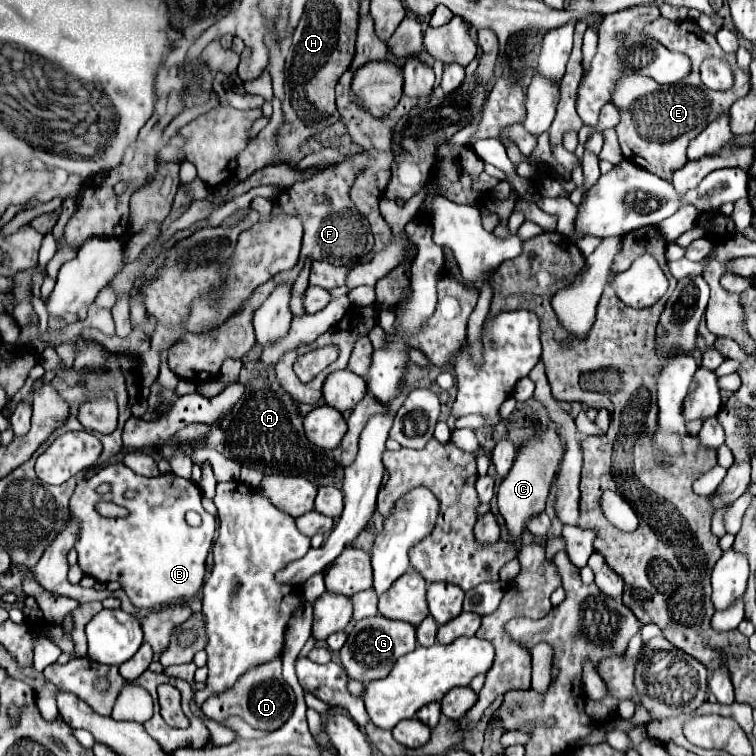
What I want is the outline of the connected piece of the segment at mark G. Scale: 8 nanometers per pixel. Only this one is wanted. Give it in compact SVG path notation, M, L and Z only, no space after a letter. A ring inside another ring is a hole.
M381 614L363 618L355 624L351 634L347 636L347 642L341 648L341 664L347 672L349 678L359 680L363 684L369 684L371 680L385 678L395 662L405 656L407 652L415 650L417 638L415 638L415 626L409 622L399 622L399 620L389 620Z

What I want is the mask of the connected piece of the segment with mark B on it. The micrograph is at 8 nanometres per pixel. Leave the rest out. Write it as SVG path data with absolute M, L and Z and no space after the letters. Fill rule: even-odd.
M109 464L101 468L93 478L83 480L77 484L73 496L71 496L71 514L81 520L81 534L75 544L75 550L79 552L79 566L85 574L93 576L97 582L121 582L125 594L133 602L133 606L143 610L159 610L177 602L191 600L197 590L203 586L205 578L205 558L211 550L217 520L207 514L201 506L201 490L193 480L179 478L177 474L159 474L155 478L139 476L131 472L125 464ZM103 482L111 484L111 490L107 494L99 494L95 488ZM127 490L135 490L135 498L125 498ZM99 500L109 500L119 506L125 506L129 510L129 516L125 518L103 518L95 512L95 504ZM195 510L201 514L203 524L199 528L191 528L185 522L185 512Z

